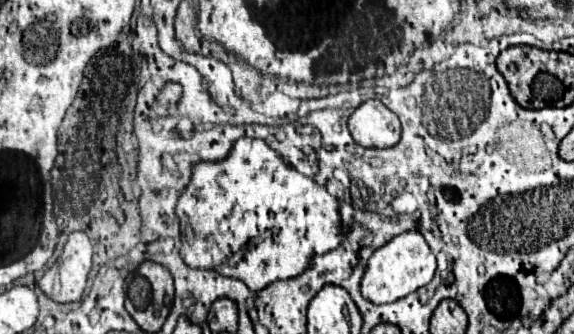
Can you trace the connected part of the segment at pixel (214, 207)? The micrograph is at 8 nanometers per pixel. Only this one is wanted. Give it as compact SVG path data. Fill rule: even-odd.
M250 137L238 139L226 159L198 161L192 167L192 179L178 199L176 215L182 231L180 257L186 265L194 269L214 269L224 277L240 279L252 291L266 289L274 281L298 277L312 265L312 257L336 249L348 235L348 227L340 219L338 199L312 181L312 177L288 165L266 141Z

